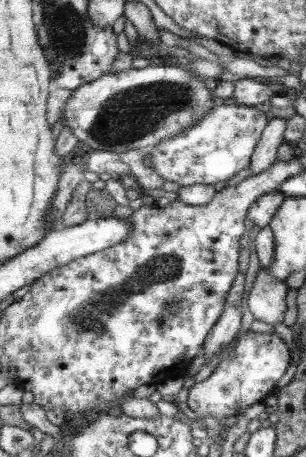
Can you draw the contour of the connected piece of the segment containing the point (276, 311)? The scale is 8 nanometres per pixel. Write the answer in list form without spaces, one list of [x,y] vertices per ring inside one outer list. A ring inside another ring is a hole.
[[[259,269],[253,282],[252,289],[247,296],[247,308],[252,312],[257,320],[267,322],[267,324],[276,324],[284,320],[284,314],[287,309],[286,296],[289,286],[285,282],[269,273],[269,269]]]

